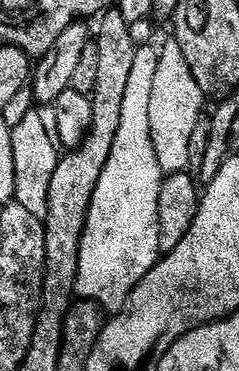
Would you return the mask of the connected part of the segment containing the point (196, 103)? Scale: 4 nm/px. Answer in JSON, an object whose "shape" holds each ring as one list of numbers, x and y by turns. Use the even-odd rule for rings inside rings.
{"shape":[[174,37,168,38,168,43,162,44,159,52,157,78,153,81,153,97,149,103,153,147,157,161,167,175,186,172,187,166,193,163,190,141,199,119,204,118,203,103,205,104,203,90,193,77,193,69,189,69,189,61,185,61,185,53,181,53,181,45]]}

